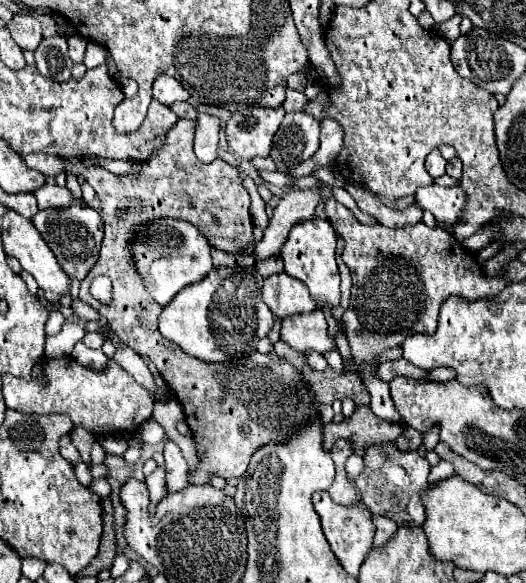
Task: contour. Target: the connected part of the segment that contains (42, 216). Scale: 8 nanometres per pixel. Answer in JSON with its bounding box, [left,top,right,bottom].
[32,206,104,280]

